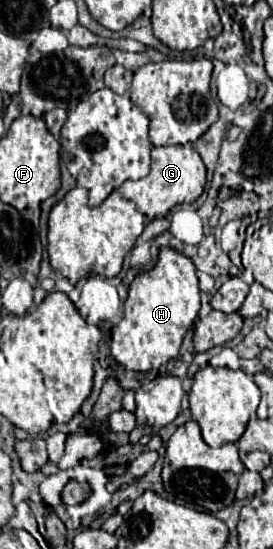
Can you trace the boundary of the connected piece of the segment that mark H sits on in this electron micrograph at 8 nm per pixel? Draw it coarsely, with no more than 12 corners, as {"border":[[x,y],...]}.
{"border":[[161,247],[129,285],[111,355],[147,373],[177,357],[199,309],[193,261]]}

